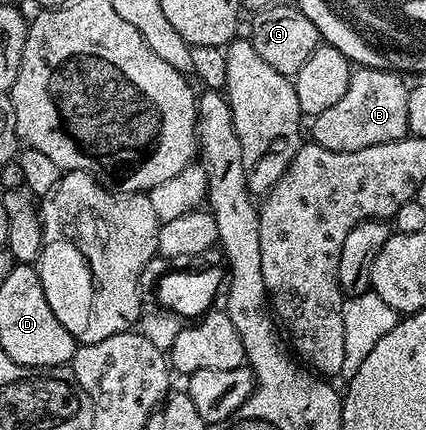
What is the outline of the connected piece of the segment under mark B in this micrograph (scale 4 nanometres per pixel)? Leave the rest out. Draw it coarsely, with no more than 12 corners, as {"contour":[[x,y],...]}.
{"contour":[[356,68],[310,122],[329,151],[408,136],[408,82]]}

